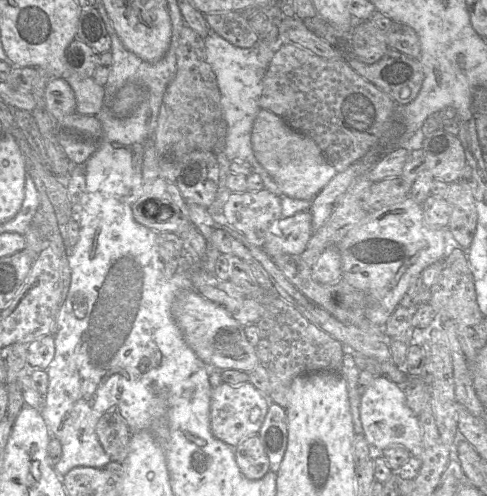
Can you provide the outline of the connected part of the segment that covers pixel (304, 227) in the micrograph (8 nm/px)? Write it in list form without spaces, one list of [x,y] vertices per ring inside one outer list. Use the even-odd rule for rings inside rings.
[[[310,211],[298,212],[274,222],[266,234],[262,248],[270,257],[282,254],[300,255],[313,233]]]

